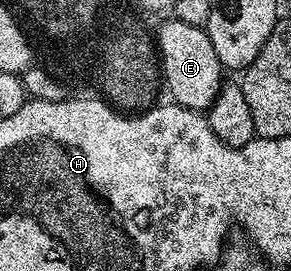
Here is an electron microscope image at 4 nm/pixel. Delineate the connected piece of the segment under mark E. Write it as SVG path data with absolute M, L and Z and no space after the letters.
M168 19L155 33L155 44L161 59L163 85L176 104L184 109L198 111L208 110L219 95L223 84L223 66L219 55L215 55L215 47L211 47L211 39L205 29L191 27L191 23L183 23L176 19Z

